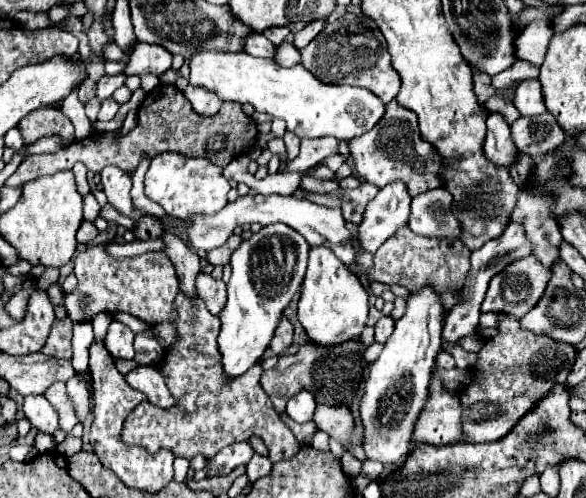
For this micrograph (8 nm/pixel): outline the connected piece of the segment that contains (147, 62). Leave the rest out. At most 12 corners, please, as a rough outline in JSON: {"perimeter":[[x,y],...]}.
{"perimeter":[[137,43],[127,75],[161,75],[171,53],[159,45]]}

